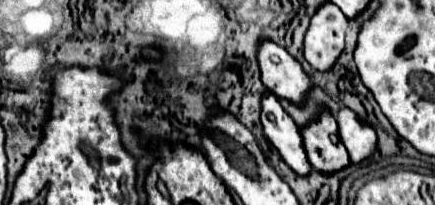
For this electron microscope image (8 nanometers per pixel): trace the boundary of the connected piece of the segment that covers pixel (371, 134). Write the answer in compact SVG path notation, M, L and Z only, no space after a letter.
M341 107L337 111L337 125L339 125L339 137L347 147L353 163L363 161L375 151L375 143L377 143L375 129L365 121L361 121L361 117L355 111Z

